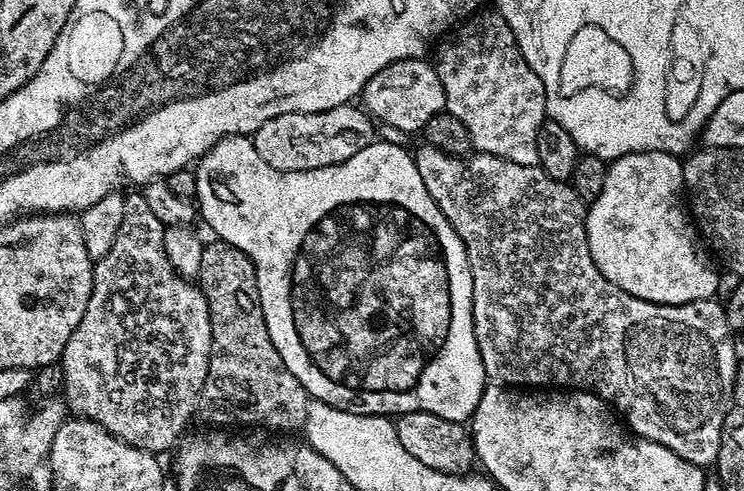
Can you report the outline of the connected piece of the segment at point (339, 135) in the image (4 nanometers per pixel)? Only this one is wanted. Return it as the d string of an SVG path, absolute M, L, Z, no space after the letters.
M355 103L339 104L318 113L294 113L291 110L280 112L277 116L269 115L260 123L254 132L256 149L275 168L284 168L288 172L305 172L315 168L329 168L335 164L346 162L358 150L370 146L377 139L373 117L363 107Z

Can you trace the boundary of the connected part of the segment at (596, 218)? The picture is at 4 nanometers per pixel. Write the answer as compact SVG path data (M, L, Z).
M626 152L617 156L608 164L606 182L602 182L602 190L587 205L586 211L590 254L600 273L614 282L614 286L626 290L626 294L659 304L711 300L717 295L721 273L712 272L709 249L702 243L686 203L684 165L677 157L662 152Z

